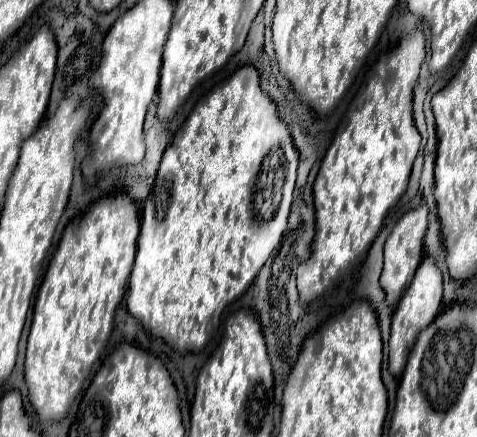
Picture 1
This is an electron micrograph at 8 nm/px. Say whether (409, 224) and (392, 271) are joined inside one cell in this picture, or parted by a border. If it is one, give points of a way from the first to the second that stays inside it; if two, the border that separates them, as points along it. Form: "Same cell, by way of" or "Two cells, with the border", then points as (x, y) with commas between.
Same cell, by way of (395, 235), (389, 265)

